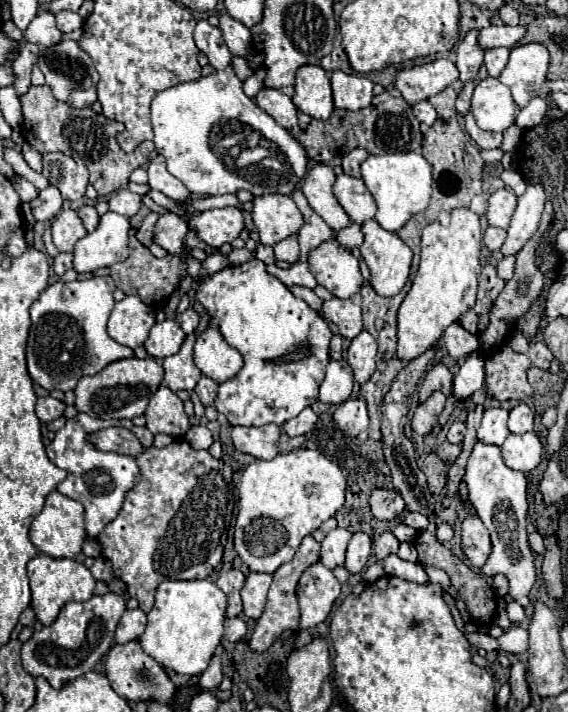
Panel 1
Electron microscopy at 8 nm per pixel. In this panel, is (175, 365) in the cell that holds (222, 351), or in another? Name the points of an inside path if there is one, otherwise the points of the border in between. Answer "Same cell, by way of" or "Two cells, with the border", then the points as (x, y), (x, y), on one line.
Two cells, with the border (203, 375), (199, 367), (195, 365), (194, 344), (196, 336), (199, 333), (203, 333), (209, 326)

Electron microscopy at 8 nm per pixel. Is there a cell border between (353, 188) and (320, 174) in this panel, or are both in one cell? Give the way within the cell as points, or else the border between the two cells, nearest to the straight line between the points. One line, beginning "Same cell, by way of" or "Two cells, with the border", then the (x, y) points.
Two cells, with the border (336, 177), (332, 188), (333, 195), (335, 195), (341, 207), (347, 212), (352, 223)

